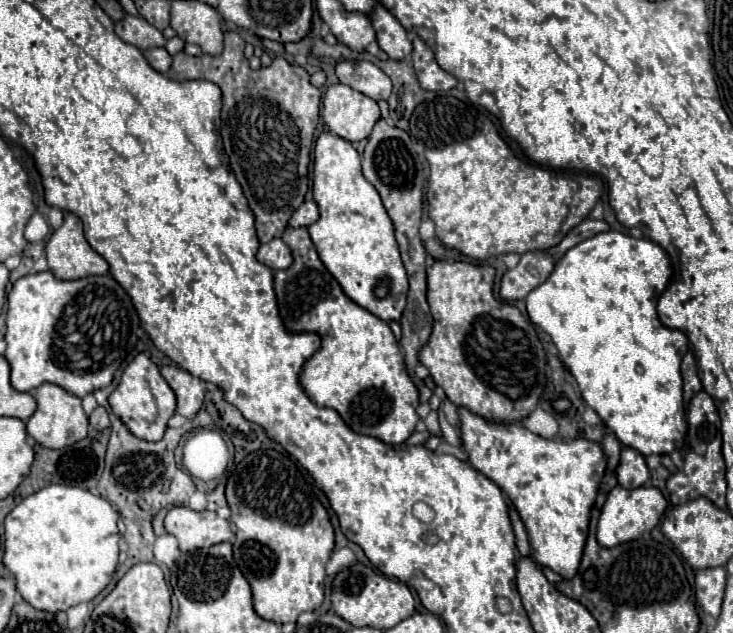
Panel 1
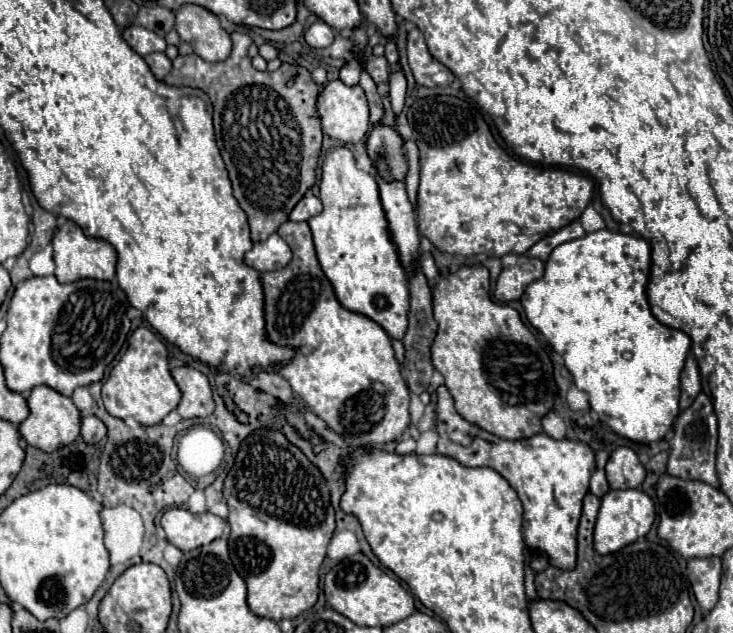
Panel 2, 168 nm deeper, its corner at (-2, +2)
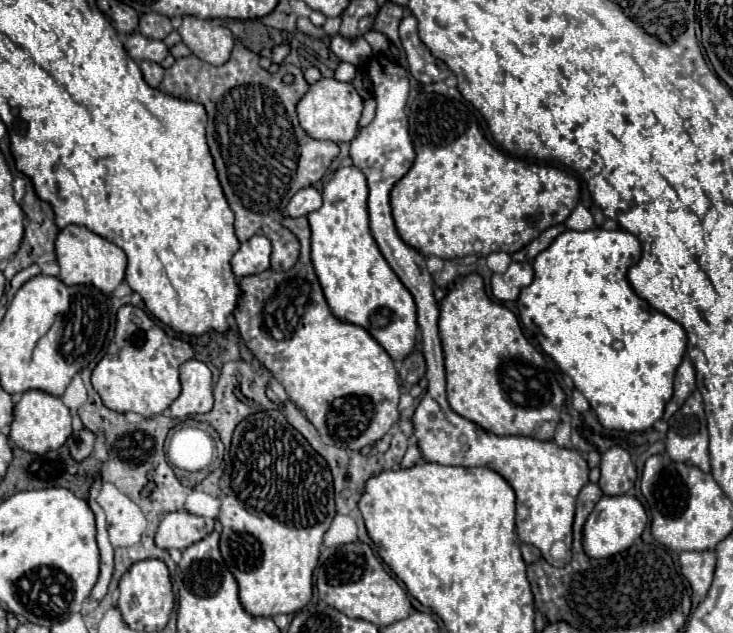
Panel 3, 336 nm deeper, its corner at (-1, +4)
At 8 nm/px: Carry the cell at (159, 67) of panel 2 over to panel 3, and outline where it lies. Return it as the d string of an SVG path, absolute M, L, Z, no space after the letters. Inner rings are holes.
M144 60L144 62L140 62L140 70L142 70L146 82L148 82L152 88L158 88L158 84L162 82L162 76L164 76L164 68L162 68L160 64L156 64L156 62Z

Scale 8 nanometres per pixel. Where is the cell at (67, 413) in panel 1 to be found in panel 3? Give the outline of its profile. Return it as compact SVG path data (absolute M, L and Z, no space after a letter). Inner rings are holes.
M28 390L22 394L22 400L14 408L14 420L10 426L10 440L32 454L46 454L50 450L58 450L72 434L72 414L66 404L48 392Z

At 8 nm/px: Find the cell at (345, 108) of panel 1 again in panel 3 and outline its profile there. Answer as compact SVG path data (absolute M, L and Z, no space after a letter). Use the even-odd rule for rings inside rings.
M320 78L310 86L306 96L298 102L300 126L318 140L332 142L352 142L358 134L358 120L362 112L362 98L350 82L340 82L334 78Z

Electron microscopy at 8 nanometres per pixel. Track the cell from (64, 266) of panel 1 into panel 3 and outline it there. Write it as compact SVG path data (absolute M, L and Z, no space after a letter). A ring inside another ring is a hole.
M70 224L60 230L56 238L56 260L60 264L60 280L68 286L72 284L92 284L98 290L110 294L118 284L124 282L126 254L110 240L94 234L88 228Z

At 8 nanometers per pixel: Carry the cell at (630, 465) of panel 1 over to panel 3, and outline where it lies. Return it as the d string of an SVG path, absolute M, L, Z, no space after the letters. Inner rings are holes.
M612 446L602 454L600 472L602 476L598 484L604 494L626 494L638 478L630 454L620 446Z

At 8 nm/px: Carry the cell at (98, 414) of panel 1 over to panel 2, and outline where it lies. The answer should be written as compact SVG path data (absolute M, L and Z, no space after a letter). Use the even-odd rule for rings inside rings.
M87 416L83 418L83 424L81 424L81 438L87 442L87 444L97 444L101 442L101 438L107 434L107 428L105 424L95 418L95 416Z

